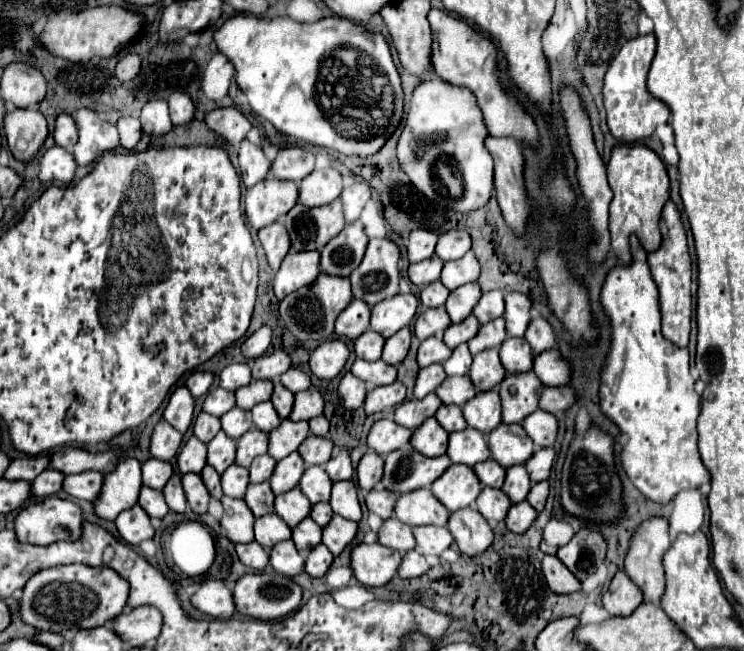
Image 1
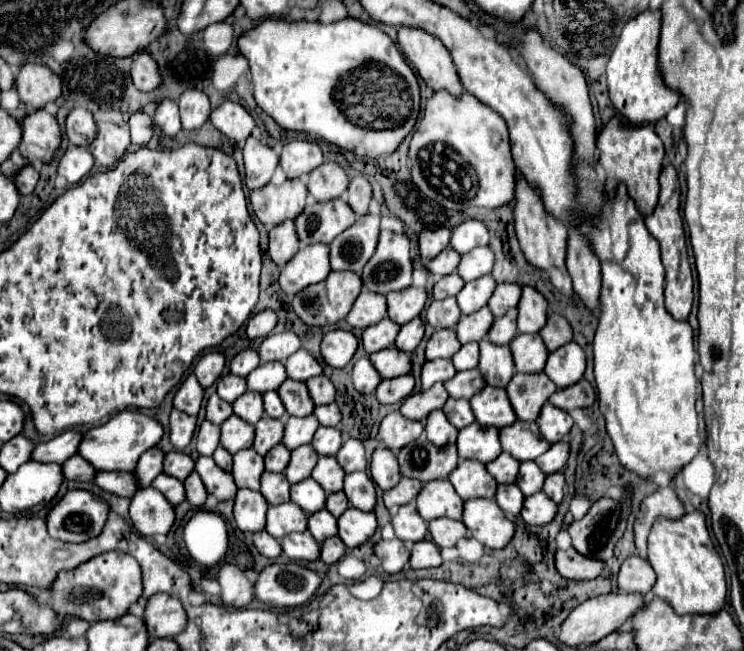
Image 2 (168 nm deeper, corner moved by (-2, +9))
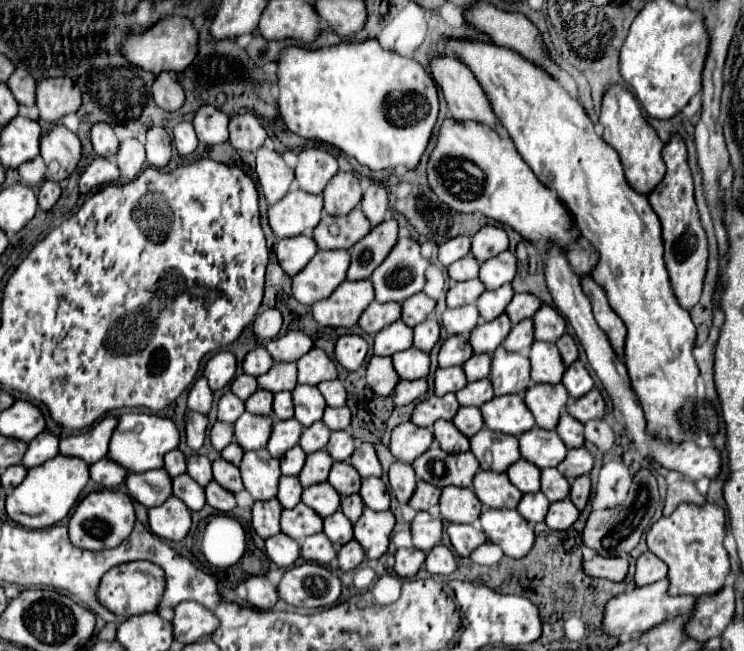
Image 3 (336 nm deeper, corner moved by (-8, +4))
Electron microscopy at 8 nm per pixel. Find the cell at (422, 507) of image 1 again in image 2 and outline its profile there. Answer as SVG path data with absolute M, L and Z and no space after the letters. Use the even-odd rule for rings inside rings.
M447 480L427 482L415 500L417 510L423 520L435 520L441 516L461 520L463 516L463 500L455 492L453 484Z

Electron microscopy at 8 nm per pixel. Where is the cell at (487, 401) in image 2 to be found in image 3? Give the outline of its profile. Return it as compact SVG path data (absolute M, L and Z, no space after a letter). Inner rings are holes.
M501 395L493 397L485 407L481 407L485 427L491 431L501 431L519 437L535 425L533 415L527 411L523 397L519 395Z

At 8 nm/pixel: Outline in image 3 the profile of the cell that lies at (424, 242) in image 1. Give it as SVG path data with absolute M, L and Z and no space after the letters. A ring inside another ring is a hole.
M455 237L455 239L449 239L447 243L443 243L439 247L439 261L447 267L449 263L469 255L469 249L471 249L471 239L469 237Z

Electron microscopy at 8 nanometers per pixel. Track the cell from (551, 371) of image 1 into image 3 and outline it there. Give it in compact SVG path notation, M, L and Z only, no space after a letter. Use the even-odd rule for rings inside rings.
M581 359L573 361L571 365L567 365L561 383L567 387L567 391L569 391L569 395L571 395L573 399L583 397L583 395L585 395L587 391L591 391L593 385L595 385L593 377L589 375L589 371L585 369L585 365L583 365Z

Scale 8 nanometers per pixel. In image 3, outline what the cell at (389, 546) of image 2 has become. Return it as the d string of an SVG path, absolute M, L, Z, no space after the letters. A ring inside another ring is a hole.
M409 547L409 549L397 549L395 553L395 565L393 571L399 577L413 577L421 565L425 561L425 553L417 547Z

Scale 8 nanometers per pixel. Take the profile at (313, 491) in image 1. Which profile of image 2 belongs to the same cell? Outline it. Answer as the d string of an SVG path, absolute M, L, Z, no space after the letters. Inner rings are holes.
M321 456L313 474L311 474L327 494L335 494L343 490L345 470L339 466L339 462L333 456Z

